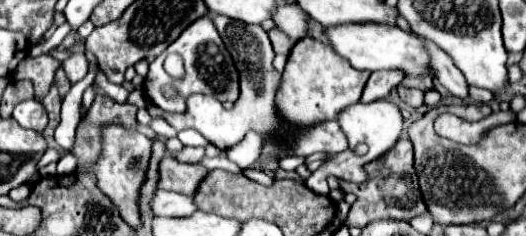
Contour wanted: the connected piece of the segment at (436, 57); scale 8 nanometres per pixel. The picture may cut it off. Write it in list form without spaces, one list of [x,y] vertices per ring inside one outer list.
[[[425,40],[425,46],[429,46],[429,54],[433,54],[431,62],[433,62],[433,74],[435,74],[437,82],[441,86],[445,86],[453,96],[457,96],[461,100],[469,100],[469,84],[463,78],[461,70],[453,64],[453,60],[441,48],[437,48],[433,42]]]

